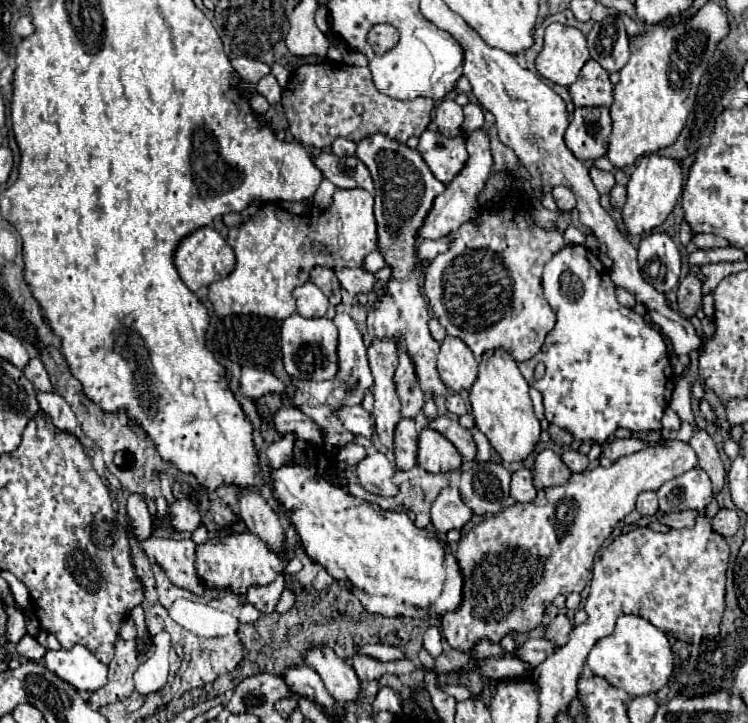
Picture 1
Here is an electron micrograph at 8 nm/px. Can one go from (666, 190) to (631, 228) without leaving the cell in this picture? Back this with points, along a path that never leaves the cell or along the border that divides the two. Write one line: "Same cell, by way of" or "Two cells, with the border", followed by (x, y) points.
Same cell, by way of (651, 209)

